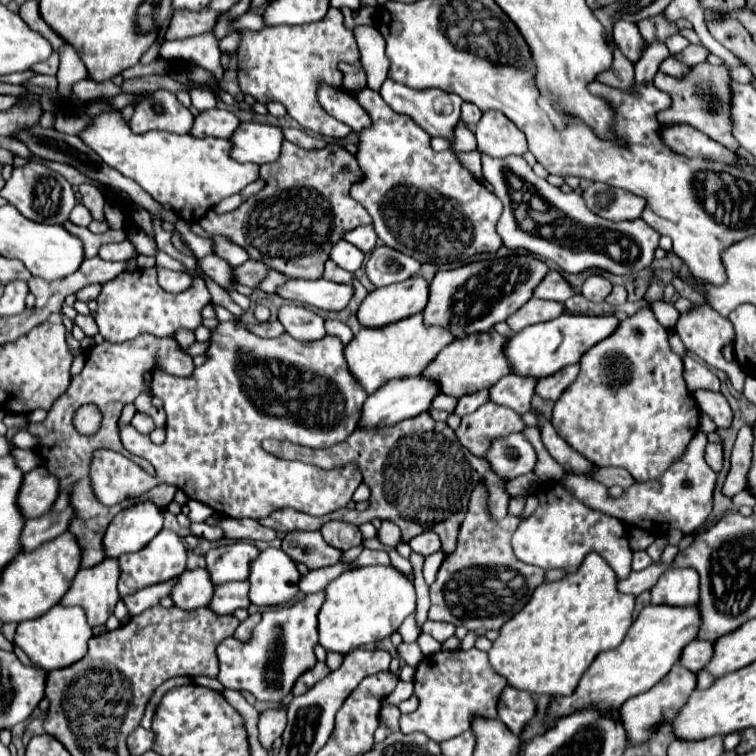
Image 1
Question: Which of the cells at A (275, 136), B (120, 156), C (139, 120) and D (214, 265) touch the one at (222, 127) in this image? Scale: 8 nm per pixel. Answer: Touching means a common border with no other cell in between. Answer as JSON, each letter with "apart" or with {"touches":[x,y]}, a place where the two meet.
{"A":{"touches":[235,130]},"B":{"touches":[209,135]},"C":{"touches":[192,125]},"D":"apart"}

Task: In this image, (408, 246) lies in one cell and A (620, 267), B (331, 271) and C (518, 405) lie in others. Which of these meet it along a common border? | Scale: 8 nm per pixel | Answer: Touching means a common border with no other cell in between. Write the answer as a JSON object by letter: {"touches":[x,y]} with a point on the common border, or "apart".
{"A":{"touches":[499,217]},"B":"apart","C":"apart"}

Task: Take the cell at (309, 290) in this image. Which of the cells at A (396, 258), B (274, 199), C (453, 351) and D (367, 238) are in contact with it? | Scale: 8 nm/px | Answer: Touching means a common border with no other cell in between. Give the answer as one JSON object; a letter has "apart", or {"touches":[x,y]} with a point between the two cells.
{"A":"apart","B":{"touches":[305,278]},"C":"apart","D":"apart"}

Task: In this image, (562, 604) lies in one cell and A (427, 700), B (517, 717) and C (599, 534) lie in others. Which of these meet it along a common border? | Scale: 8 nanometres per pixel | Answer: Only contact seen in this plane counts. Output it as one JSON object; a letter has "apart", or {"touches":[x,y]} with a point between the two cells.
{"A":{"touches":[495,670]},"B":{"touches":[521,689]},"C":{"touches":[602,558]}}

